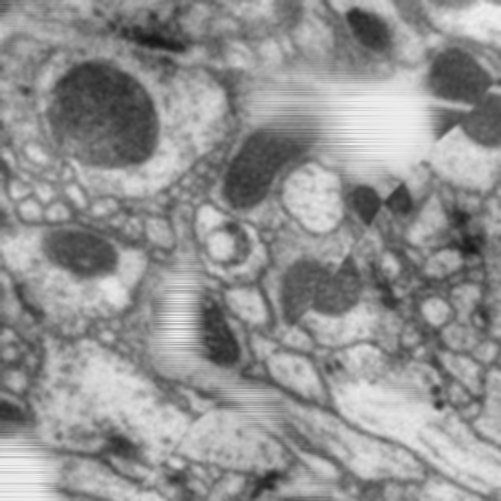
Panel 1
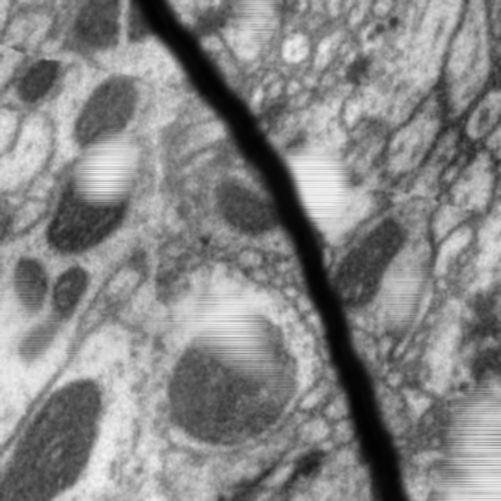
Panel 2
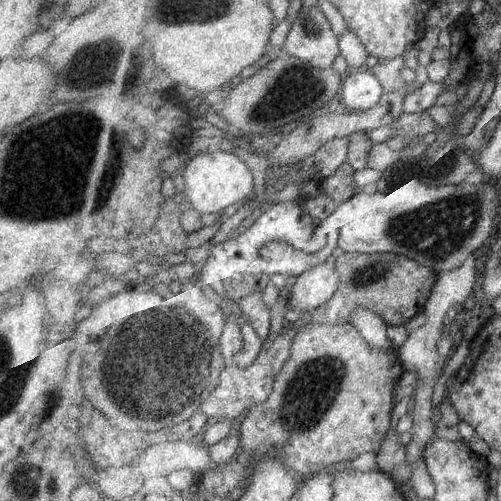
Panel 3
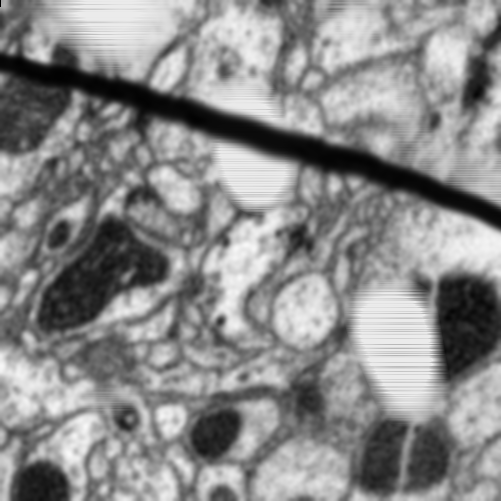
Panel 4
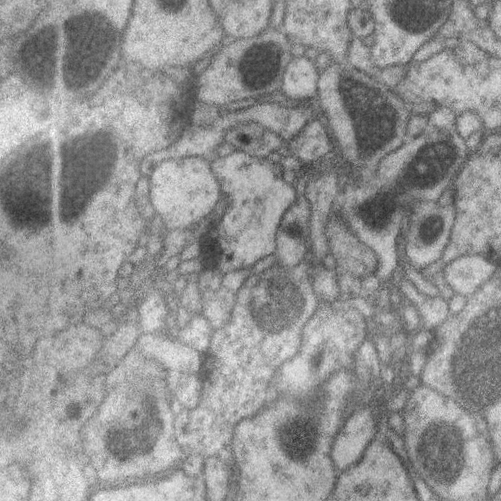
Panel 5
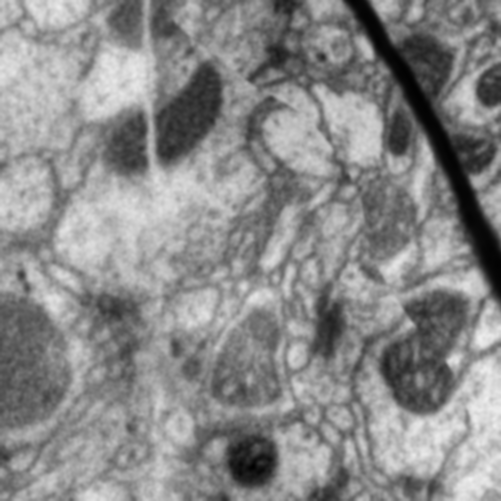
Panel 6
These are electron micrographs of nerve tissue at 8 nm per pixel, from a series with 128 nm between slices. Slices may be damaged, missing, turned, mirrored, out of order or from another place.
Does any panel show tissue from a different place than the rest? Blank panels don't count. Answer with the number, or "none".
none

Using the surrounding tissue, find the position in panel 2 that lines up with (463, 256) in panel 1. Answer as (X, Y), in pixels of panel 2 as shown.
(231, 32)

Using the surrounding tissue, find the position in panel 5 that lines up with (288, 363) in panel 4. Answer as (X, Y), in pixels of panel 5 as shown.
(188, 143)

